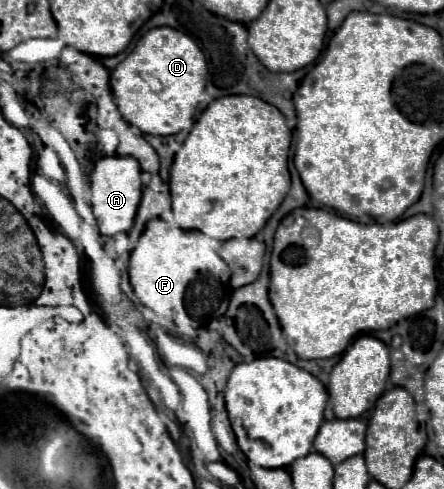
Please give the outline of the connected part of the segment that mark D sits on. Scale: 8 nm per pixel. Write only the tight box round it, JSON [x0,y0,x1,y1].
[111,27,207,135]

